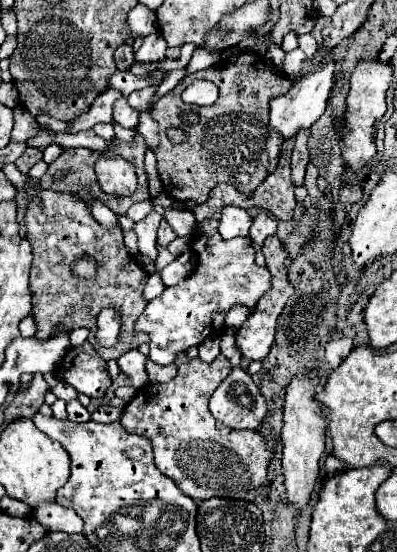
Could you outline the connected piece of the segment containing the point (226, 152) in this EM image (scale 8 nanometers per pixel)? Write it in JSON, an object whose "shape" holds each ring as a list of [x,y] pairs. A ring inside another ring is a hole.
{"shape":[[[243,52],[235,62],[223,62],[207,70],[187,74],[177,88],[161,96],[151,108],[151,118],[159,122],[161,142],[155,148],[155,156],[165,194],[179,202],[193,200],[201,204],[217,184],[233,182],[235,172],[249,172],[251,182],[249,186],[243,186],[243,194],[251,196],[255,188],[277,168],[283,136],[267,124],[269,98],[289,92],[289,86],[293,86],[293,82],[285,74],[273,72],[265,56],[257,52]],[[199,78],[213,80],[219,86],[219,100],[213,106],[193,106],[193,110],[201,114],[199,124],[187,130],[185,142],[173,144],[165,132],[169,128],[177,128],[177,122],[181,122],[179,114],[183,110],[191,110],[191,106],[181,100],[181,92]]]}

